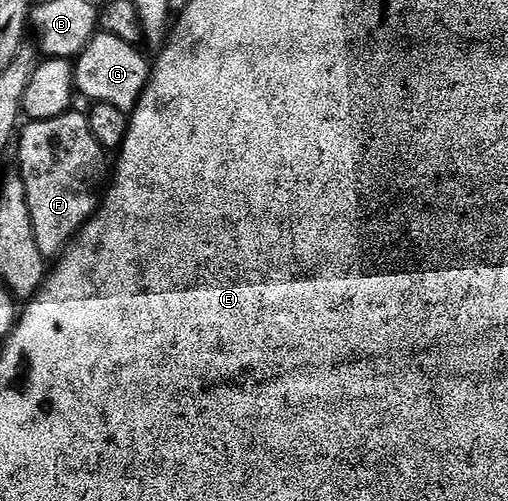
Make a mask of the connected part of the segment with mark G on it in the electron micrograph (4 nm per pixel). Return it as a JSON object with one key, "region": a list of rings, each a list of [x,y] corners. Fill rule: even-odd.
{"region":[[[97,31],[84,51],[74,60],[74,88],[88,99],[88,102],[118,106],[118,110],[131,114],[140,101],[140,95],[146,90],[150,75],[150,60],[147,60],[140,48],[124,41],[114,34]]]}

